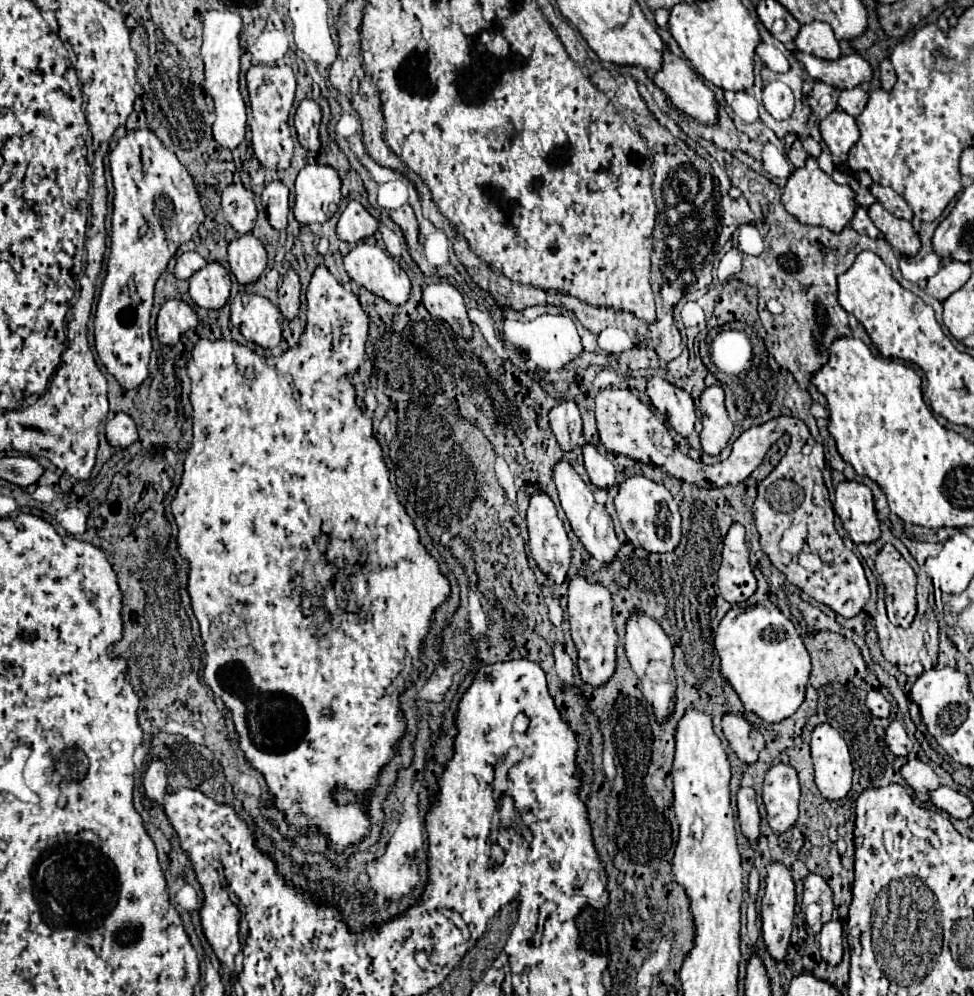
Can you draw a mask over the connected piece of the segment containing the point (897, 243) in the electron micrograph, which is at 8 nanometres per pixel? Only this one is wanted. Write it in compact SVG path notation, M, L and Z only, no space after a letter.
M874 202L868 208L868 216L876 224L876 228L884 234L884 238L890 242L896 254L914 256L920 250L920 238L908 220L892 216L886 208L882 208L880 202Z

